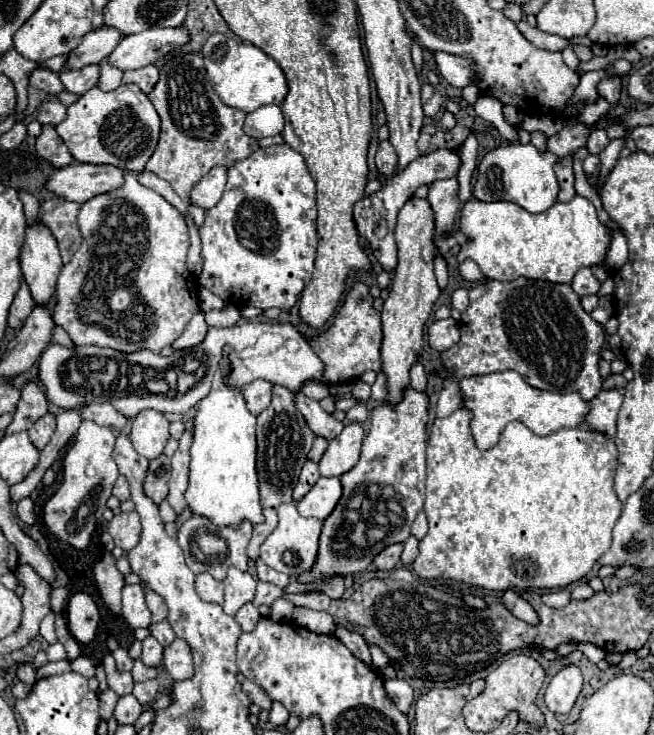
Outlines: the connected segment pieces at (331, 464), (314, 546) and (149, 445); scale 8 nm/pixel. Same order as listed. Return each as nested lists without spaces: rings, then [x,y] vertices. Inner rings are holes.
[[[351,422],[343,428],[343,432],[333,438],[319,462],[321,476],[343,476],[347,470],[351,470],[361,452],[365,430],[359,422]]]
[[[295,502],[281,504],[277,514],[279,514],[279,524],[269,534],[269,538],[261,544],[261,558],[267,566],[275,568],[277,572],[285,572],[285,574],[295,578],[295,576],[311,570],[311,566],[315,564],[315,558],[317,558],[317,552],[319,552],[319,534],[321,534],[323,522],[317,520],[317,518],[303,518],[297,512]],[[287,556],[291,556],[293,560],[289,560]],[[295,558],[297,558],[297,562],[295,562]]]
[[[143,410],[133,418],[131,442],[133,448],[147,460],[159,458],[169,440],[169,420],[157,410]]]

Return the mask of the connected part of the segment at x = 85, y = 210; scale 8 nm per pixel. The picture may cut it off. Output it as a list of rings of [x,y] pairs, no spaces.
[[[125,172],[123,178],[123,186],[81,204],[77,222],[83,242],[59,274],[53,320],[69,334],[75,346],[95,344],[119,352],[147,348],[159,354],[161,348],[179,338],[191,316],[199,312],[199,286],[185,266],[189,232],[183,216],[163,196],[141,186],[131,172]]]

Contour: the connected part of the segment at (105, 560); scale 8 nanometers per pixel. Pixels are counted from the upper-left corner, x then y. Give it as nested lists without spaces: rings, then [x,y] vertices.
[[[105,552],[103,558],[97,562],[95,580],[97,580],[97,586],[99,586],[99,592],[101,592],[105,606],[115,616],[119,616],[121,614],[121,590],[123,590],[125,582],[123,582],[123,574],[115,568],[113,554]]]

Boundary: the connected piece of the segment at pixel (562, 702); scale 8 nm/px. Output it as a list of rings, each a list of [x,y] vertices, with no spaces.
[[[575,666],[563,668],[545,690],[547,708],[555,714],[567,714],[573,708],[579,692],[581,692],[581,686],[583,686],[583,676],[581,676],[579,668],[575,668]]]

